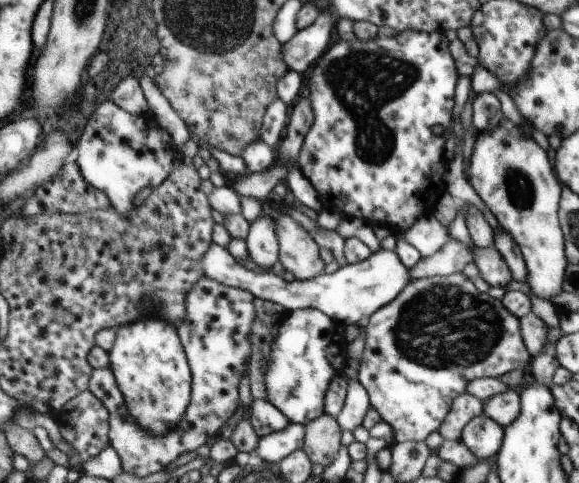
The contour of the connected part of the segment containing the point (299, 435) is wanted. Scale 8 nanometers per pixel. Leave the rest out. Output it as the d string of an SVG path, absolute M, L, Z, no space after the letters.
M290 422L285 429L259 438L251 452L253 458L278 464L295 450L301 450L305 443L305 424Z

